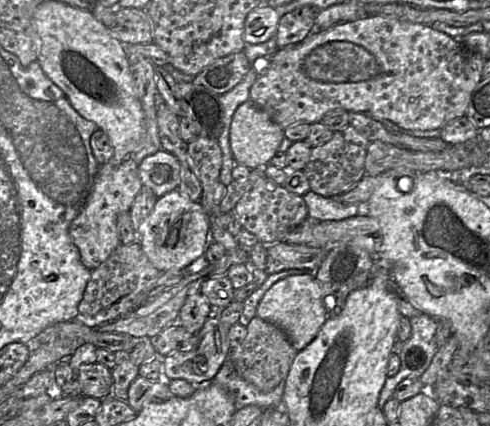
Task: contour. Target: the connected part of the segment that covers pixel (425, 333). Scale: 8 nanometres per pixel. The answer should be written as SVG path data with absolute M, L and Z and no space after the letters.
M420 314L410 318L410 323L411 336L403 342L399 353L400 369L394 376L386 378L380 391L377 405L380 409L383 409L384 404L392 397L399 382L407 377L420 377L438 349L435 341L437 320L427 314Z

